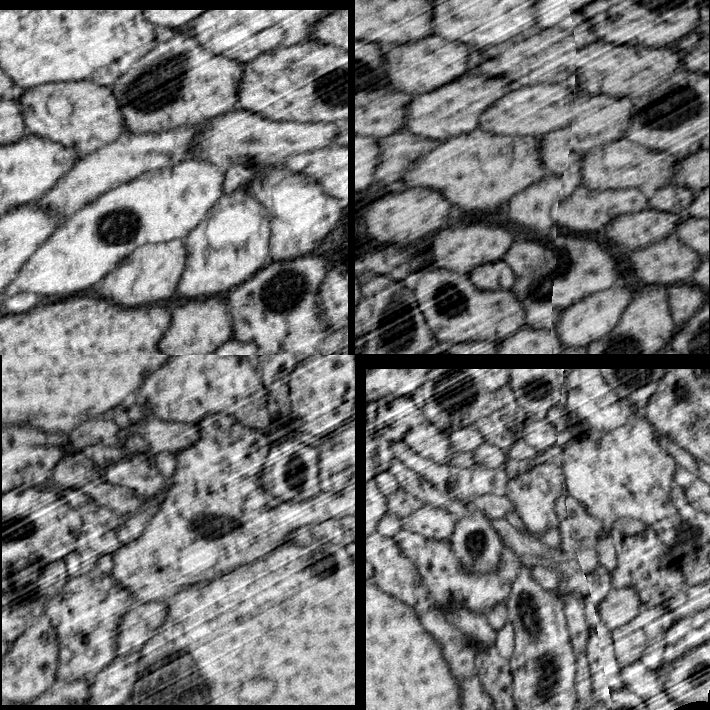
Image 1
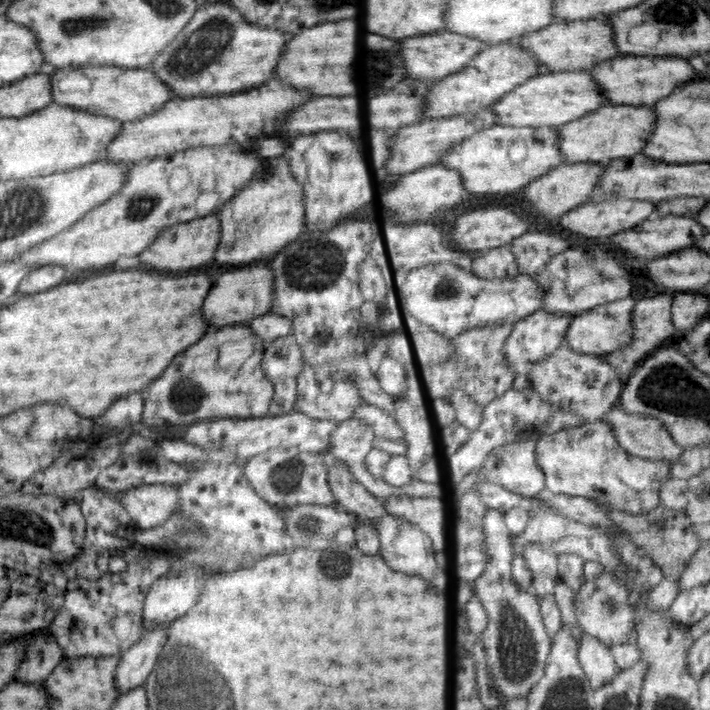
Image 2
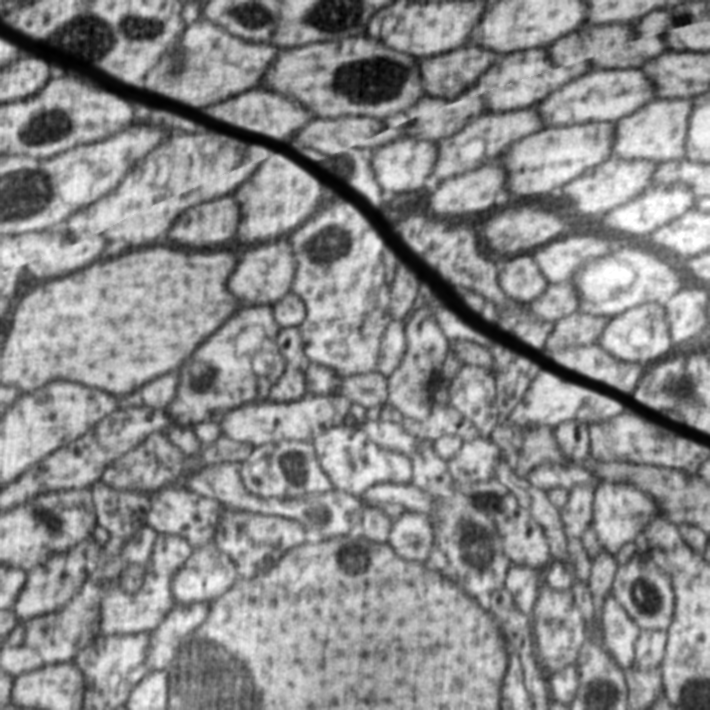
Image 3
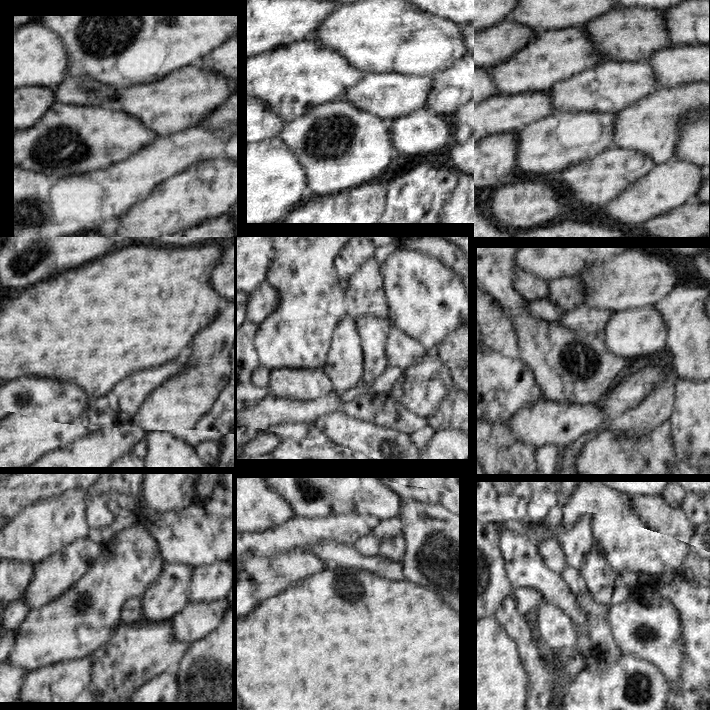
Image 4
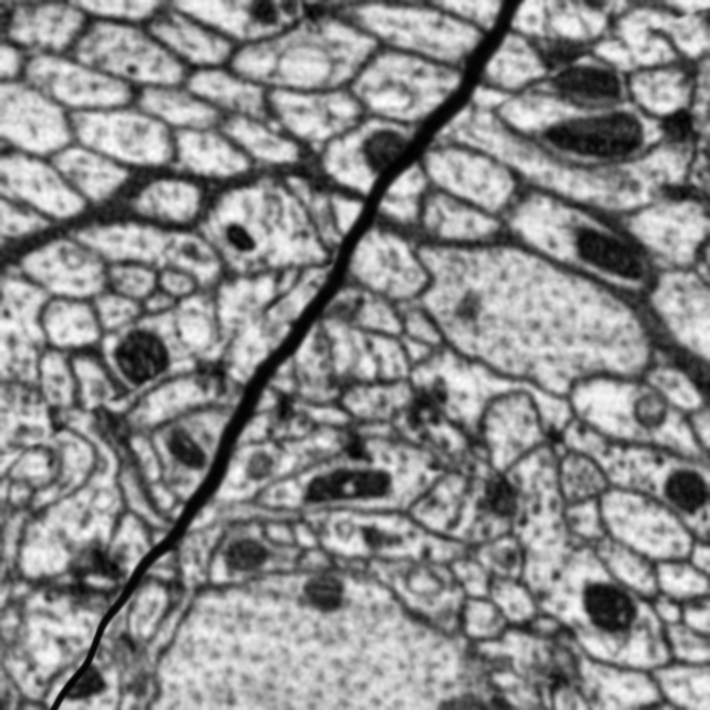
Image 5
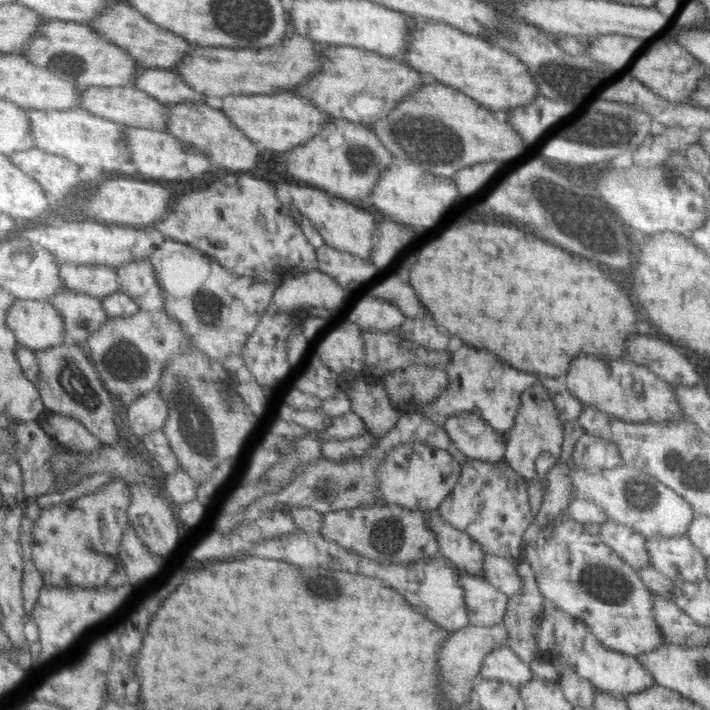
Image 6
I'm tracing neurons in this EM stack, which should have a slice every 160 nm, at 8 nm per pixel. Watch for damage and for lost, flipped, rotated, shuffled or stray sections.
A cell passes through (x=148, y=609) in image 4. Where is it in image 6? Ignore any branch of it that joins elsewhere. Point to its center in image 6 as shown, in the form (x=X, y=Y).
(x=500, y=574)

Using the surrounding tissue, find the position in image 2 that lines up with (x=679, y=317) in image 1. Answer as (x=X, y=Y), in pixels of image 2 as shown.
(x=670, y=329)

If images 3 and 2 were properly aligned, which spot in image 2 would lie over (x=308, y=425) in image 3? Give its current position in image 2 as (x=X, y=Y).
(x=294, y=440)

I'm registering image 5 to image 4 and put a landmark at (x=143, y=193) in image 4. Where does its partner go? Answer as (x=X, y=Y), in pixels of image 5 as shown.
(x=537, y=178)

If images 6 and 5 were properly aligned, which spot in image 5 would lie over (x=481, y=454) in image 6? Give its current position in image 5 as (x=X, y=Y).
(x=463, y=460)

